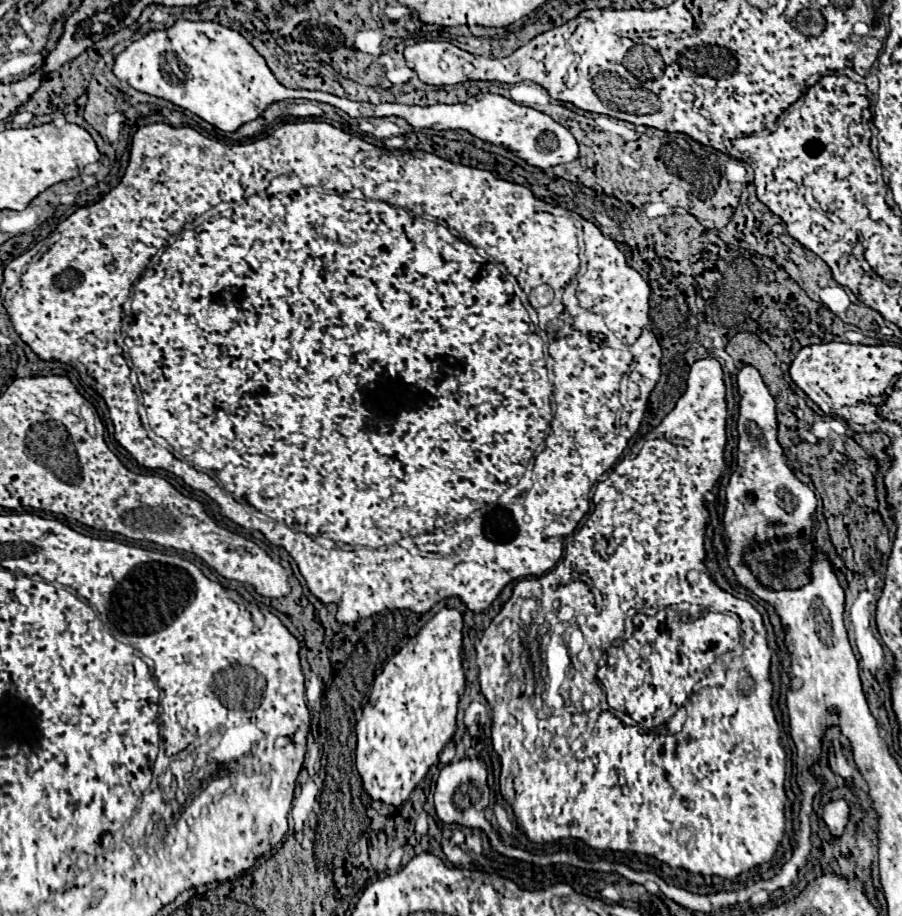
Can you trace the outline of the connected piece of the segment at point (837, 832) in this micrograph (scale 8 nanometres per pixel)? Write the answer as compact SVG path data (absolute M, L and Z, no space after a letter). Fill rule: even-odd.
M846 799L830 801L830 803L824 807L822 819L824 819L826 829L828 829L830 835L842 837L842 835L846 833L848 821L850 821L850 803L848 803Z

